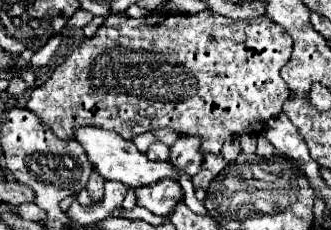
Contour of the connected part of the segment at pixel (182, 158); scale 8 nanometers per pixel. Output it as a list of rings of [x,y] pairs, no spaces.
[[[187,135],[179,137],[175,141],[175,145],[169,149],[169,161],[177,169],[185,171],[187,175],[195,175],[199,171],[201,161],[203,161],[203,157],[199,153],[199,139],[187,137]]]

